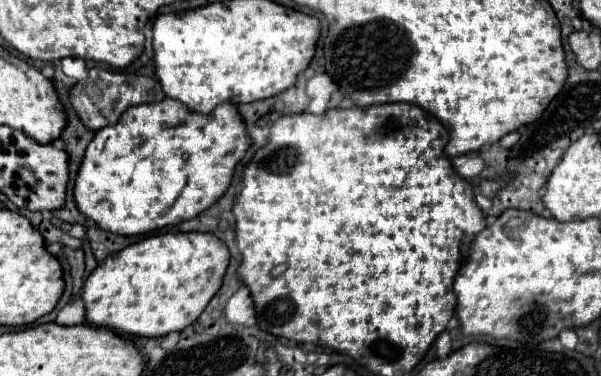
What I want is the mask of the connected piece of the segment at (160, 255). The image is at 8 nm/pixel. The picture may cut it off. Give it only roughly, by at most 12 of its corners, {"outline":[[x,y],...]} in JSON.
{"outline":[[161,233],[109,255],[85,319],[151,339],[217,293],[225,243]]}

